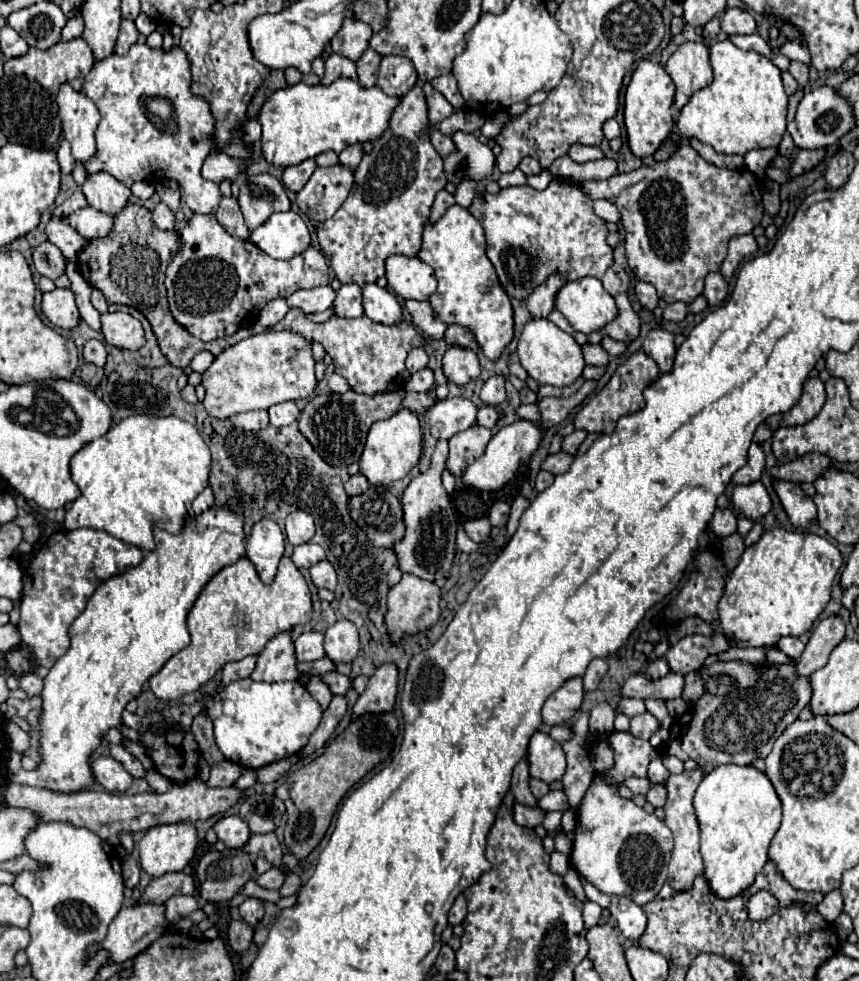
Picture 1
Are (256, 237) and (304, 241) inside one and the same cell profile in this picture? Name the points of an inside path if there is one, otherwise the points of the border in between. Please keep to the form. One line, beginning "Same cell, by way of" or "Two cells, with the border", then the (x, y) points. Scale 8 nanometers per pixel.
Same cell, by way of (260, 233), (293, 243)

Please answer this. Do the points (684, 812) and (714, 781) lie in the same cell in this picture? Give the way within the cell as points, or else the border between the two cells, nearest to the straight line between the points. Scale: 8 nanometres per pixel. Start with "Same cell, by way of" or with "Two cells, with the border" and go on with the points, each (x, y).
Two cells, with the border (703, 876), (705, 865), (700, 851), (700, 828), (696, 812), (694, 811), (693, 798), (705, 774)

